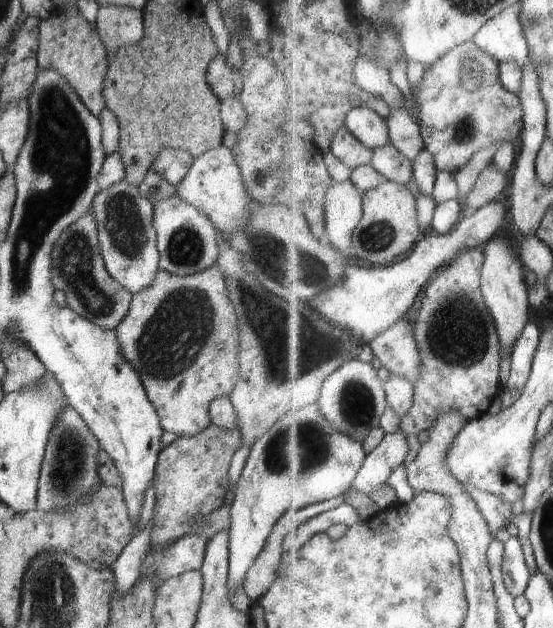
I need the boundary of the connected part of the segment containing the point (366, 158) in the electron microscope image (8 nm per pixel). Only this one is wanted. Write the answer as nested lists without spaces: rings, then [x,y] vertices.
[[[345,125],[334,138],[332,152],[342,163],[346,163],[353,170],[372,164],[375,156],[375,151],[368,149]]]

